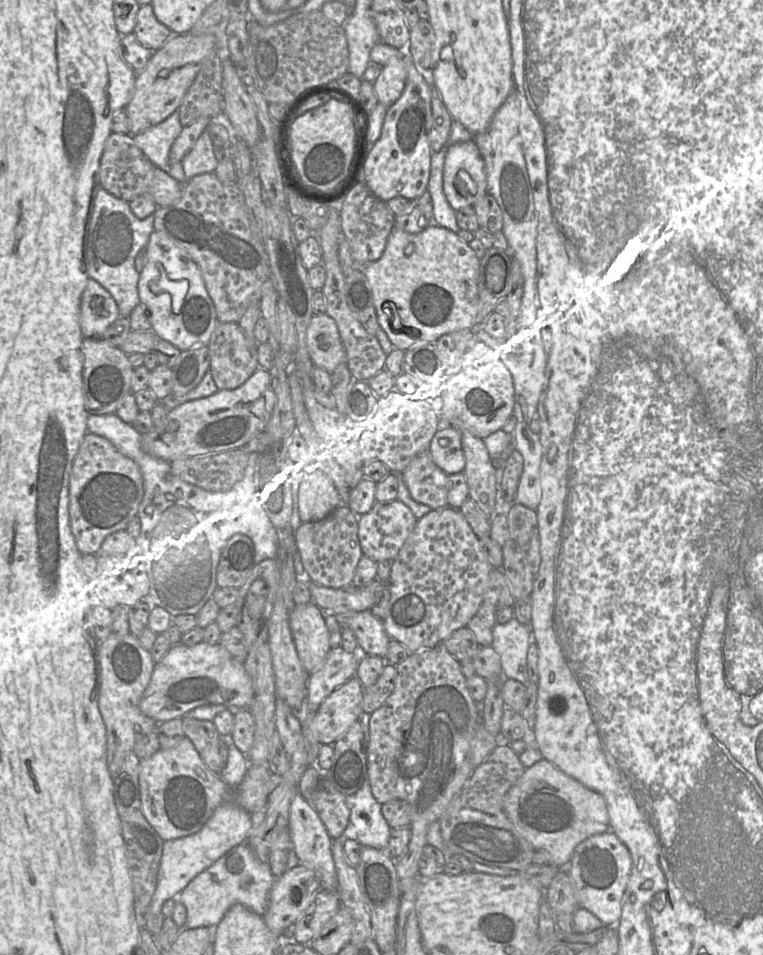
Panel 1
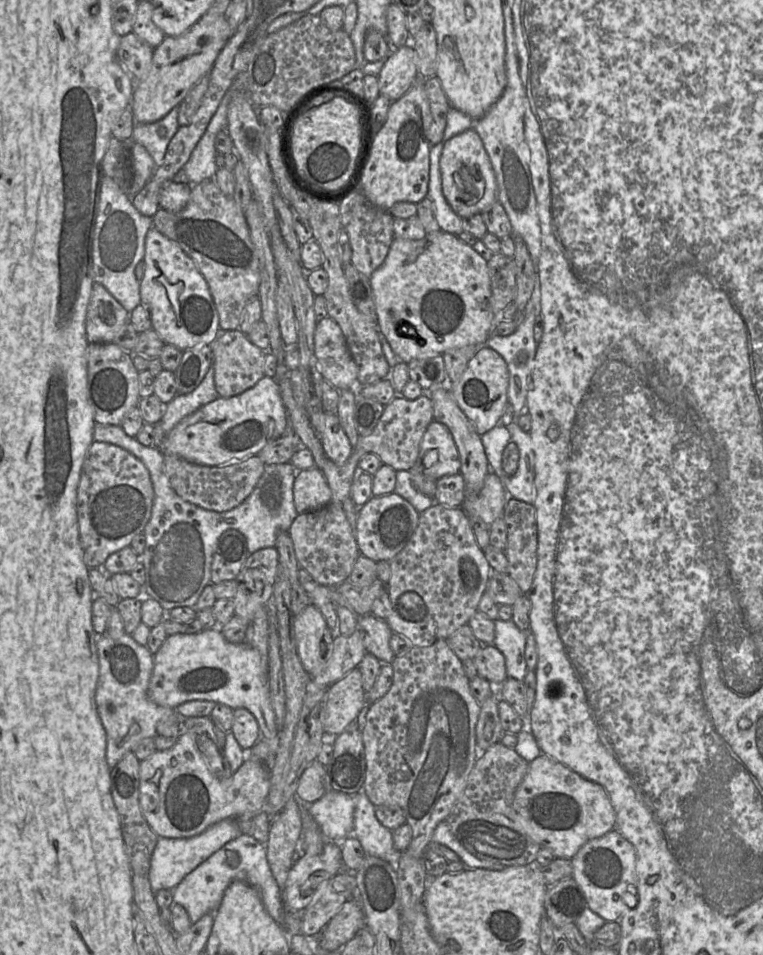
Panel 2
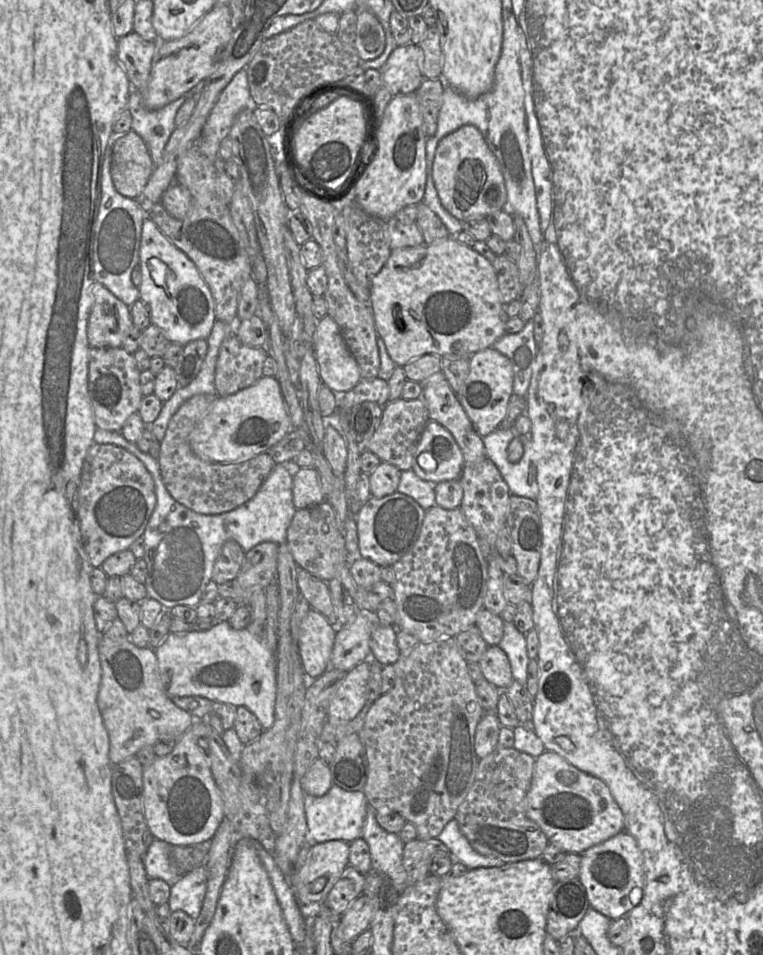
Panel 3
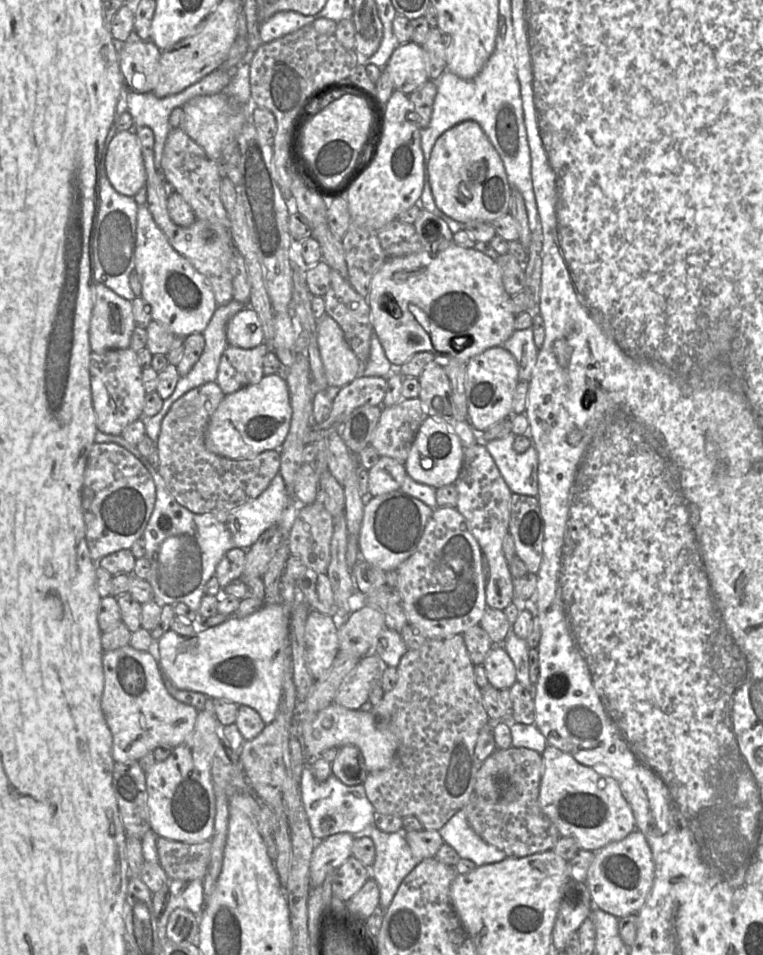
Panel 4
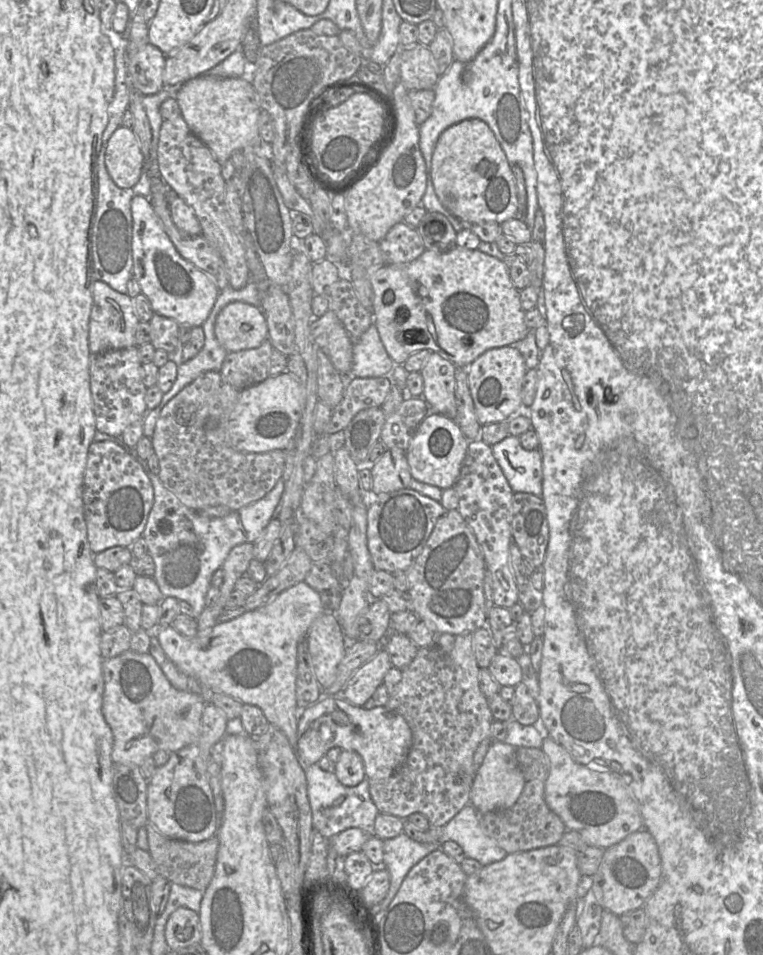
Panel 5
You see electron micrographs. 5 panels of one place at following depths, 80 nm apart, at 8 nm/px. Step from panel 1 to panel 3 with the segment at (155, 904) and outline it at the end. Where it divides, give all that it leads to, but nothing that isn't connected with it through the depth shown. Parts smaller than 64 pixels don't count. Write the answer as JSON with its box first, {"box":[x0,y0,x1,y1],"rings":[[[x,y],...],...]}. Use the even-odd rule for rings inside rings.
{"box":[143,839,185,885],"rings":[[[154,839],[143,857],[145,871],[149,879],[162,879],[173,885],[185,874],[170,859],[171,845],[160,839]]]}

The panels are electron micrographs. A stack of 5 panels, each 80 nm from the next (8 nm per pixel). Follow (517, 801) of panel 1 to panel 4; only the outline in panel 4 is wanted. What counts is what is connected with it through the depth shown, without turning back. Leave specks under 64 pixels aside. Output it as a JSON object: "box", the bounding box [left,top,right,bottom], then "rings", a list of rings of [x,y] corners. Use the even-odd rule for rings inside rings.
{"box":[539,745,637,851],"rings":[[[547,745],[541,754],[543,774],[539,806],[555,825],[561,837],[571,837],[580,849],[598,851],[604,846],[626,838],[637,829],[631,806],[618,782],[577,762],[570,754]]]}

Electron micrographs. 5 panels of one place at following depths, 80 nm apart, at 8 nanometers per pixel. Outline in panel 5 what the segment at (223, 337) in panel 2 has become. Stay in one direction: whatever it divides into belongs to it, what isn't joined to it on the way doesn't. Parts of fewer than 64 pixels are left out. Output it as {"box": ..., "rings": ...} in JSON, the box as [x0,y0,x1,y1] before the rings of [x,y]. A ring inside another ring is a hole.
{"box":[220,339,273,390],"rings":[[[266,339],[257,348],[228,352],[220,369],[223,381],[238,390],[264,381],[273,349]]]}

